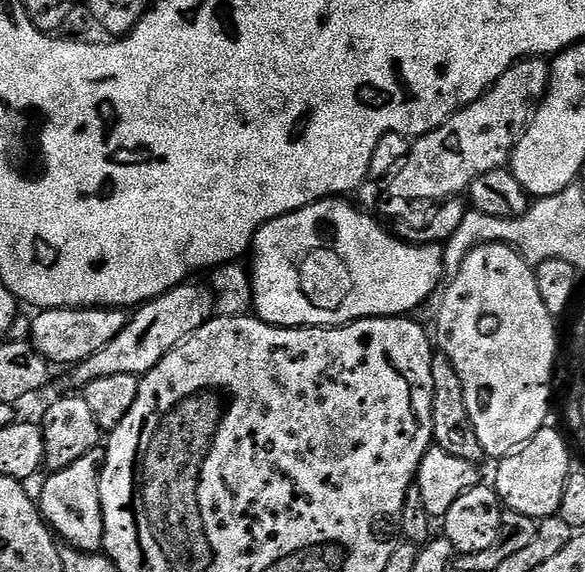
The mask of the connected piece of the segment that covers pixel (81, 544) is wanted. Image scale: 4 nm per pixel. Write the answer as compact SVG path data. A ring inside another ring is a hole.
M101 446L93 447L80 461L72 461L64 469L47 474L42 483L42 492L36 495L38 510L65 546L75 547L83 553L98 553L103 550L104 513L100 505L100 481L102 465L106 461L105 450Z

